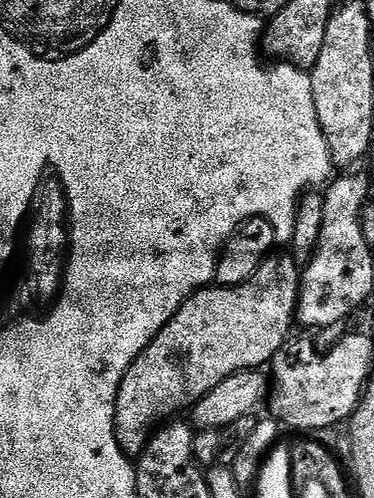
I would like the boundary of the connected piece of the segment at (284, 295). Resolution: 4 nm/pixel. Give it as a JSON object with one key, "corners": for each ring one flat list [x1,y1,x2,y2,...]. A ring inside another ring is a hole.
{"corners":[[275,257,264,258,259,271,245,284,204,288,191,295,173,320,169,320,169,324,165,324,158,336,139,353,137,360,133,360,115,393,115,439,127,458,138,459,147,447,152,431,174,419,178,410,194,407,206,394,213,392,221,380,229,380,229,376,237,372,266,367,266,362,268,365,288,345,291,325,294,327,297,322,301,270,294,257]]}

